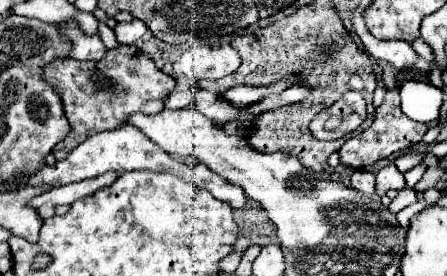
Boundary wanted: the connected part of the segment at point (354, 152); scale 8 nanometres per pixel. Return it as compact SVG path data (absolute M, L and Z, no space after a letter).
M395 77L395 89L393 91L387 91L385 93L385 99L383 103L377 107L377 117L373 121L373 131L363 131L359 137L349 137L341 149L337 151L339 153L339 159L343 165L347 167L353 167L353 169L363 169L367 165L373 165L377 163L379 159L385 159L389 157L391 153L395 151L403 151L403 149L409 149L413 145L417 145L421 141L421 137L425 135L427 129L423 129L421 123L413 123L409 117L405 117L401 113L401 107L399 107L399 87L401 83L405 81L405 77Z

